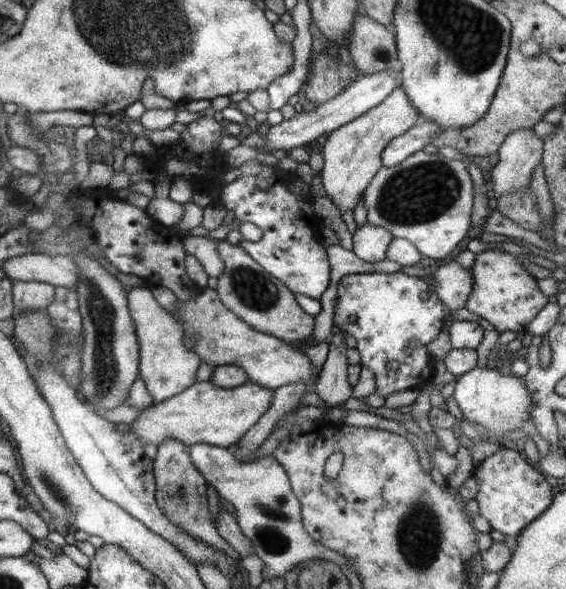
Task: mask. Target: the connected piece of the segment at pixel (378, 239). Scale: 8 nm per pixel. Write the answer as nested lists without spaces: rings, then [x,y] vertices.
[[[368,223],[357,228],[352,235],[352,252],[367,262],[384,260],[389,242],[395,238],[386,229]]]

